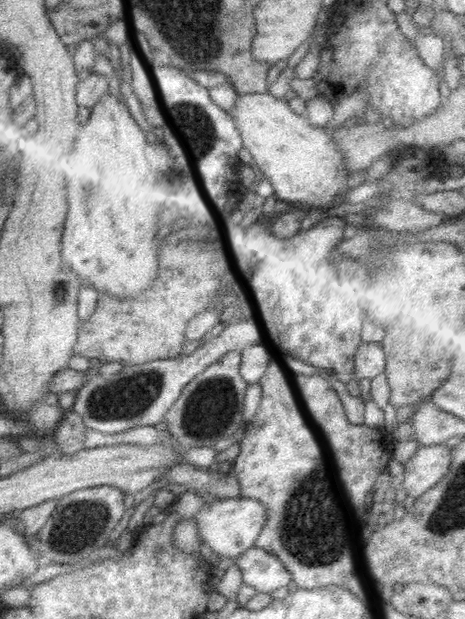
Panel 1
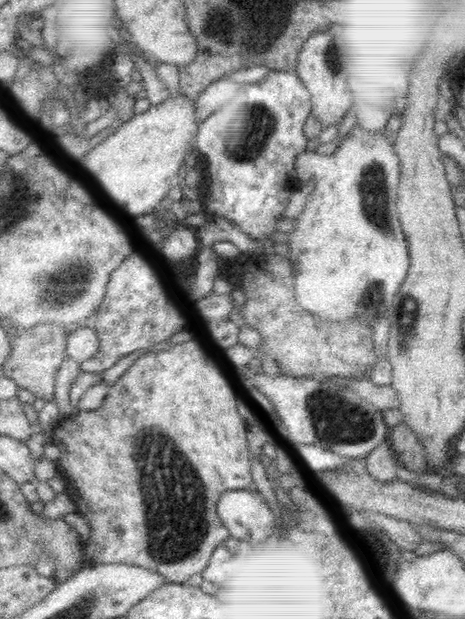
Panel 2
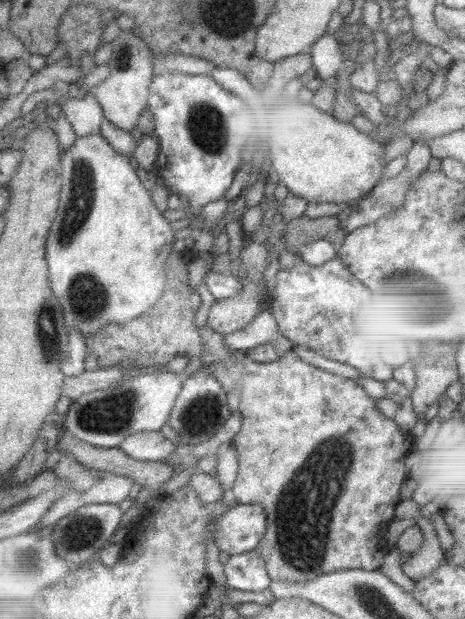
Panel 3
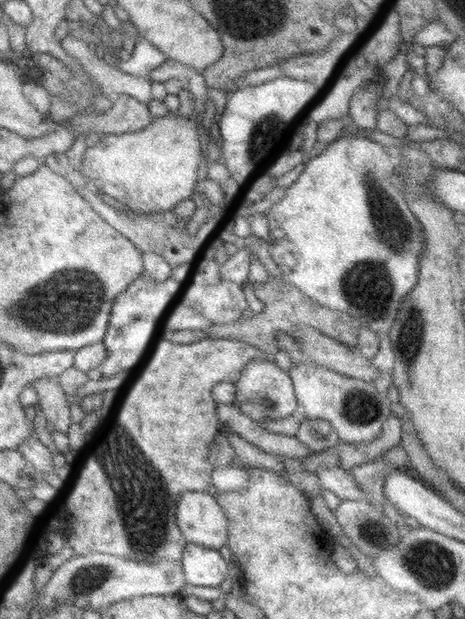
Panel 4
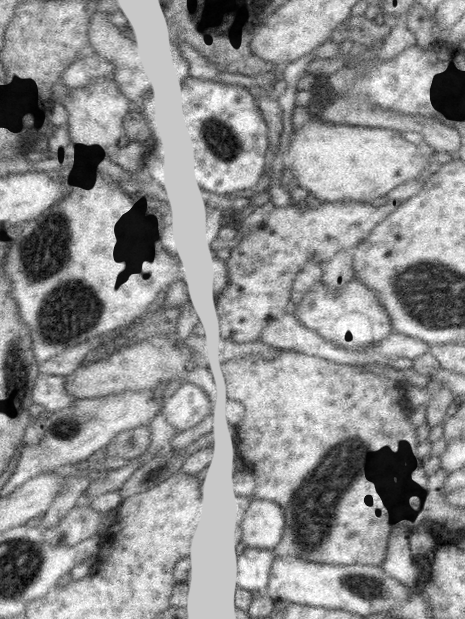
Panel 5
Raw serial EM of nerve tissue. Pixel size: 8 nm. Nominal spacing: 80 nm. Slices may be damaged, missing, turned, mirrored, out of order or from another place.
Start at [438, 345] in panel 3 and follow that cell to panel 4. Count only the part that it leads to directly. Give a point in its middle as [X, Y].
[53, 401]

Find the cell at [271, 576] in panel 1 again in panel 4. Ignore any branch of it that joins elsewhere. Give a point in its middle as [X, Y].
[205, 567]

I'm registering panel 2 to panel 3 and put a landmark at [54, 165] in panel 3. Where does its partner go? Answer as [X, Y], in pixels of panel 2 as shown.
[403, 171]

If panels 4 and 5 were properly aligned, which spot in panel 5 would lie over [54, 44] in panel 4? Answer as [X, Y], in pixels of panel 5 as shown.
[425, 35]

